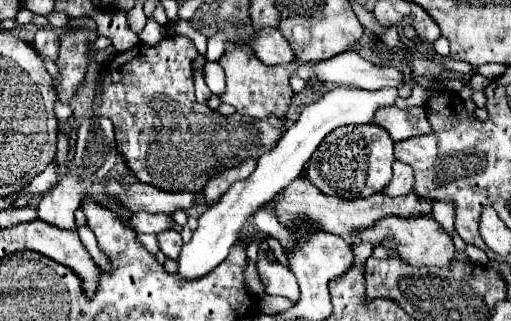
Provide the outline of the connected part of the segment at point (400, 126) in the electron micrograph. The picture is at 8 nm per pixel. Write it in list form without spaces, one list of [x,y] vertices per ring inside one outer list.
[[[382,106],[374,114],[372,124],[386,128],[394,142],[430,132],[430,124],[428,124],[428,118],[426,118],[426,112],[422,106],[418,106],[418,108]]]

